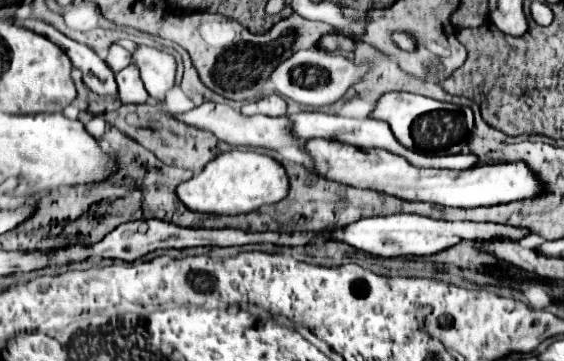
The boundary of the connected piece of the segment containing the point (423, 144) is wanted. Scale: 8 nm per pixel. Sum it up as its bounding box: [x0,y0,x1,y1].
[371,92,471,154]

